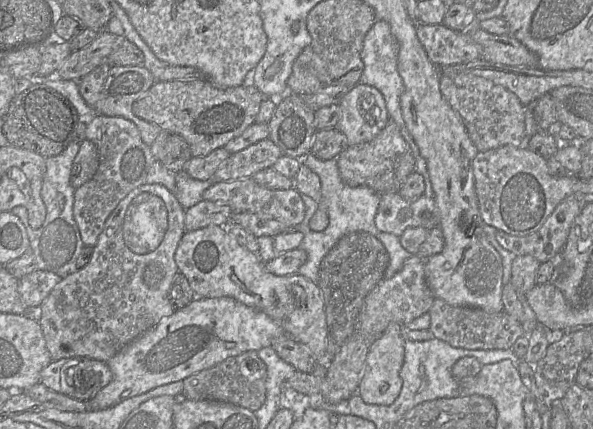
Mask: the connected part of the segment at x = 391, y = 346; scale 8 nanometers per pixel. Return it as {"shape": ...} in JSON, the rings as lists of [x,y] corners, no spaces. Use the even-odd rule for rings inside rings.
{"shape":[[[392,322],[369,349],[358,393],[367,404],[391,405],[399,396],[403,381],[400,370],[404,361],[405,327]]]}

